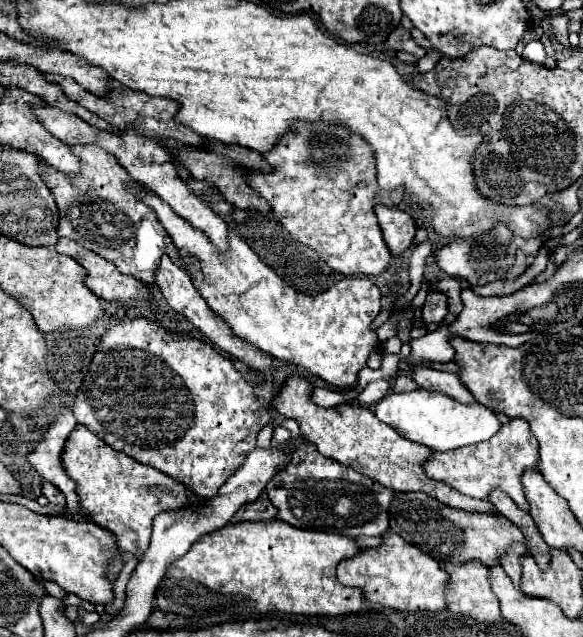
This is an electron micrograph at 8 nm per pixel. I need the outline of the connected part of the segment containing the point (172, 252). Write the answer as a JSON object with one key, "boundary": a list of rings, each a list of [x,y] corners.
{"boundary":[[[75,145],[71,151],[81,161],[81,173],[75,177],[63,175],[41,161],[43,181],[59,209],[59,237],[69,237],[81,243],[111,261],[121,273],[145,283],[153,283],[155,269],[163,255],[169,255],[175,265],[183,267],[179,249],[171,243],[171,237],[159,223],[155,211],[135,197],[135,191],[141,189],[141,185],[131,181],[129,173],[117,163],[117,159],[95,145]]]}

